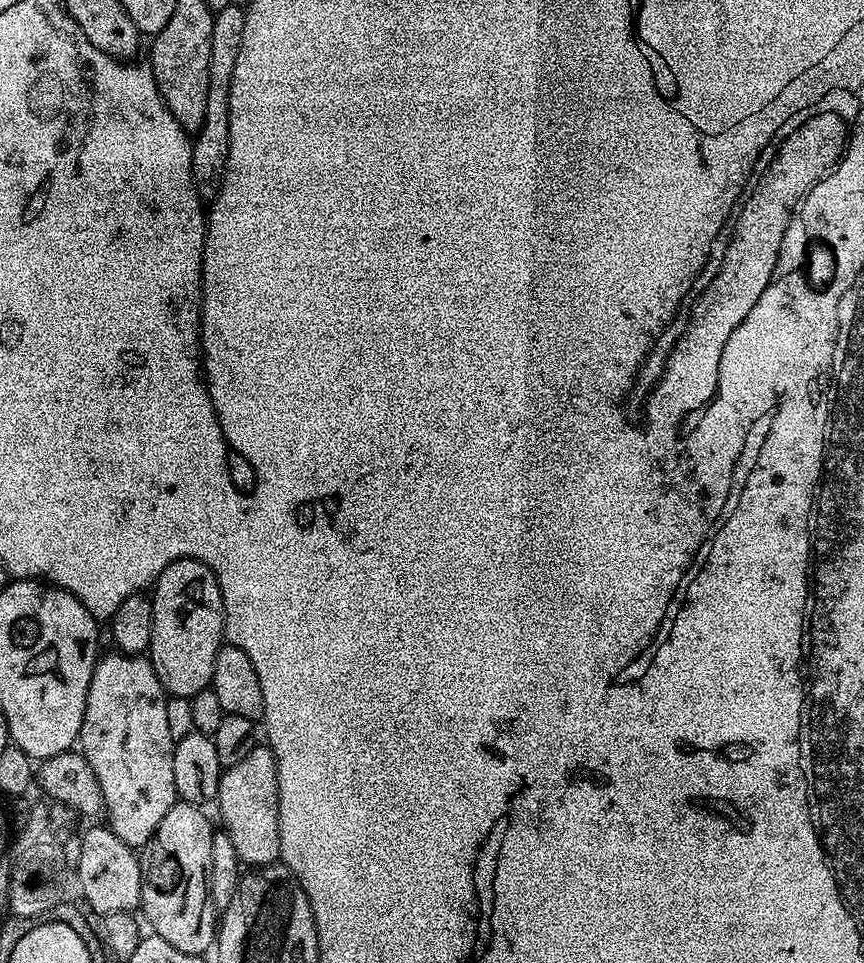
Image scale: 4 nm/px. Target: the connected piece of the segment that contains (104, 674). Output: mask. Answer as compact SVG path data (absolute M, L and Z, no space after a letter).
M112 650L109 656L104 654L97 659L96 669L90 678L90 690L86 694L86 714L82 718L78 751L90 770L94 770L94 778L98 778L104 799L103 811L106 816L108 812L107 827L134 850L147 845L149 838L158 830L158 822L166 818L166 810L178 803L174 784L177 741L172 740L166 719L168 699L151 659L143 655L129 656L119 650Z

